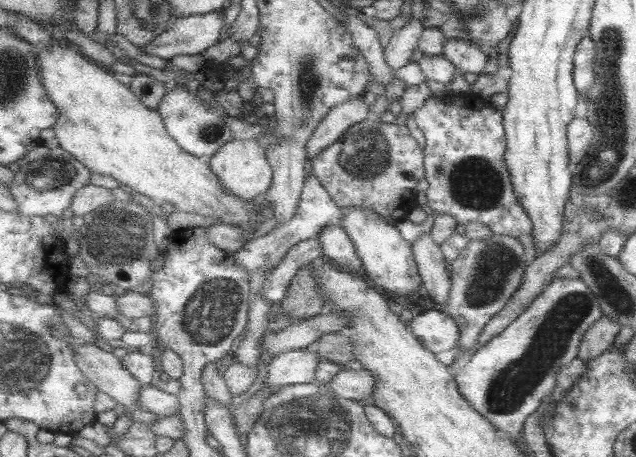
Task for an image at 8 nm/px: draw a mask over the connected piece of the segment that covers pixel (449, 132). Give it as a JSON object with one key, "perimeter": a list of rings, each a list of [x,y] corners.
{"perimeter":[[[474,94],[466,96],[432,96],[416,114],[414,122],[418,130],[426,136],[426,180],[430,188],[426,190],[428,206],[432,208],[432,216],[422,224],[422,232],[430,234],[436,216],[454,216],[460,224],[486,224],[492,234],[498,236],[512,236],[522,244],[524,252],[524,266],[530,266],[536,258],[536,244],[532,238],[532,220],[520,200],[516,200],[516,192],[510,182],[510,172],[504,160],[506,152],[506,138],[504,138],[504,120],[500,120],[500,112],[490,108],[482,98]]]}

